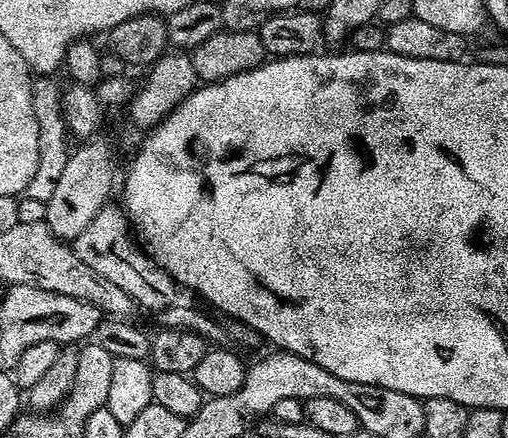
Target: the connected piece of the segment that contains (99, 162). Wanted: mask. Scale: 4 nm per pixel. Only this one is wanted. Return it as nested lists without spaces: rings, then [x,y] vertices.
[[[97,136],[92,140],[82,141],[81,147],[70,153],[59,180],[55,182],[55,192],[46,201],[47,214],[44,222],[49,225],[56,238],[62,240],[78,238],[83,232],[83,228],[87,228],[87,224],[91,224],[93,217],[101,211],[102,206],[110,201],[109,193],[113,190],[113,146],[109,142],[104,142],[102,138]]]

